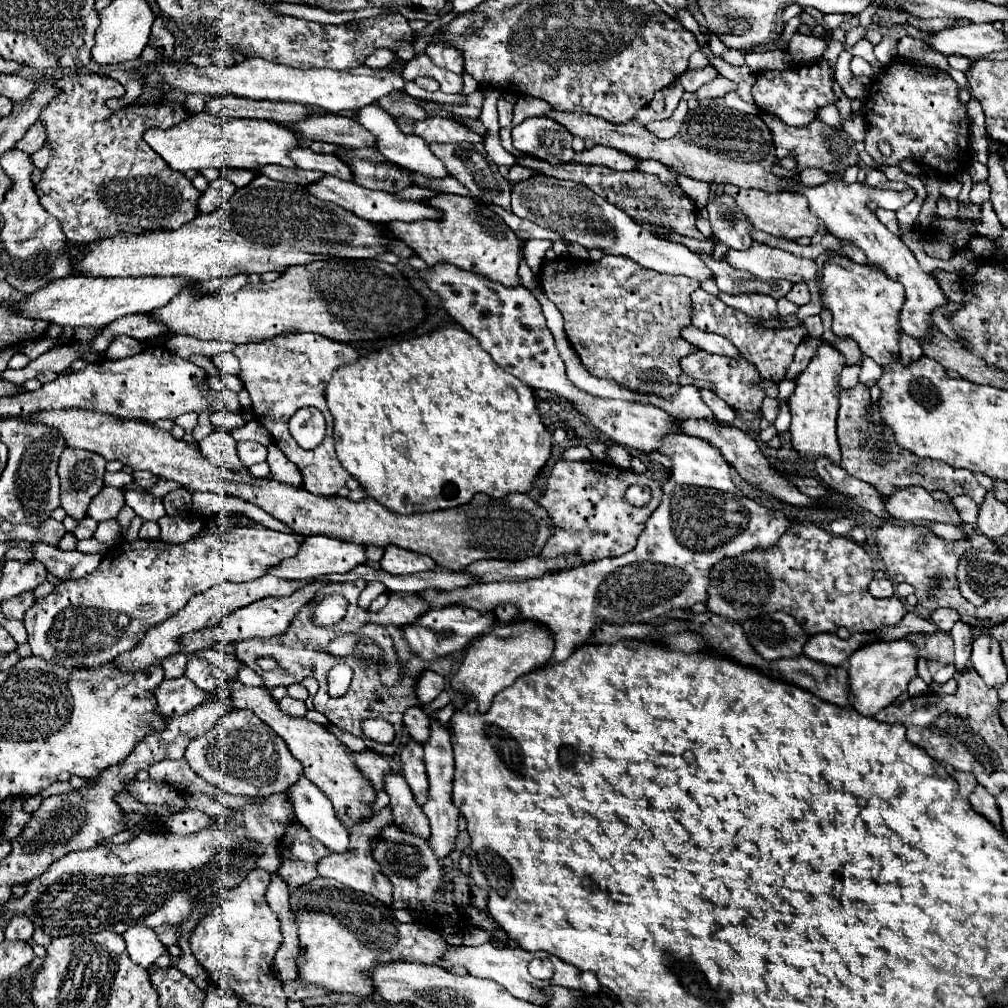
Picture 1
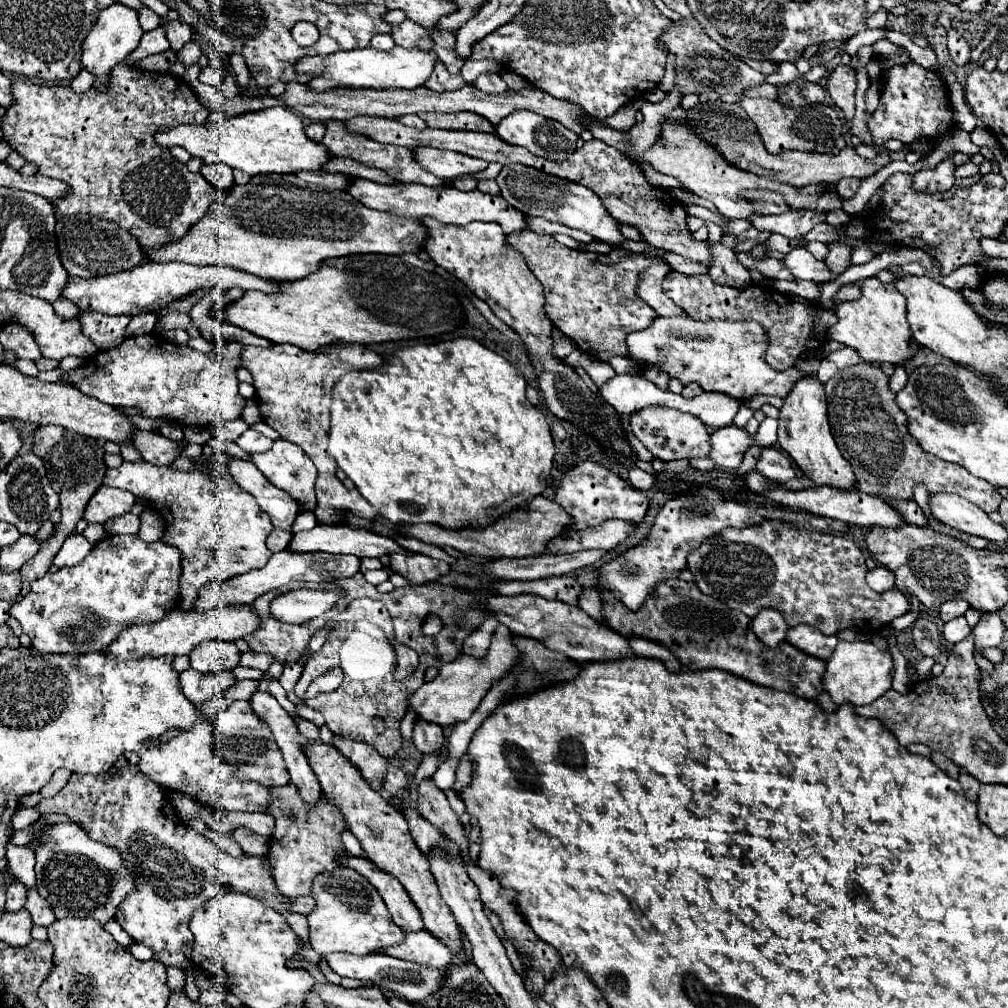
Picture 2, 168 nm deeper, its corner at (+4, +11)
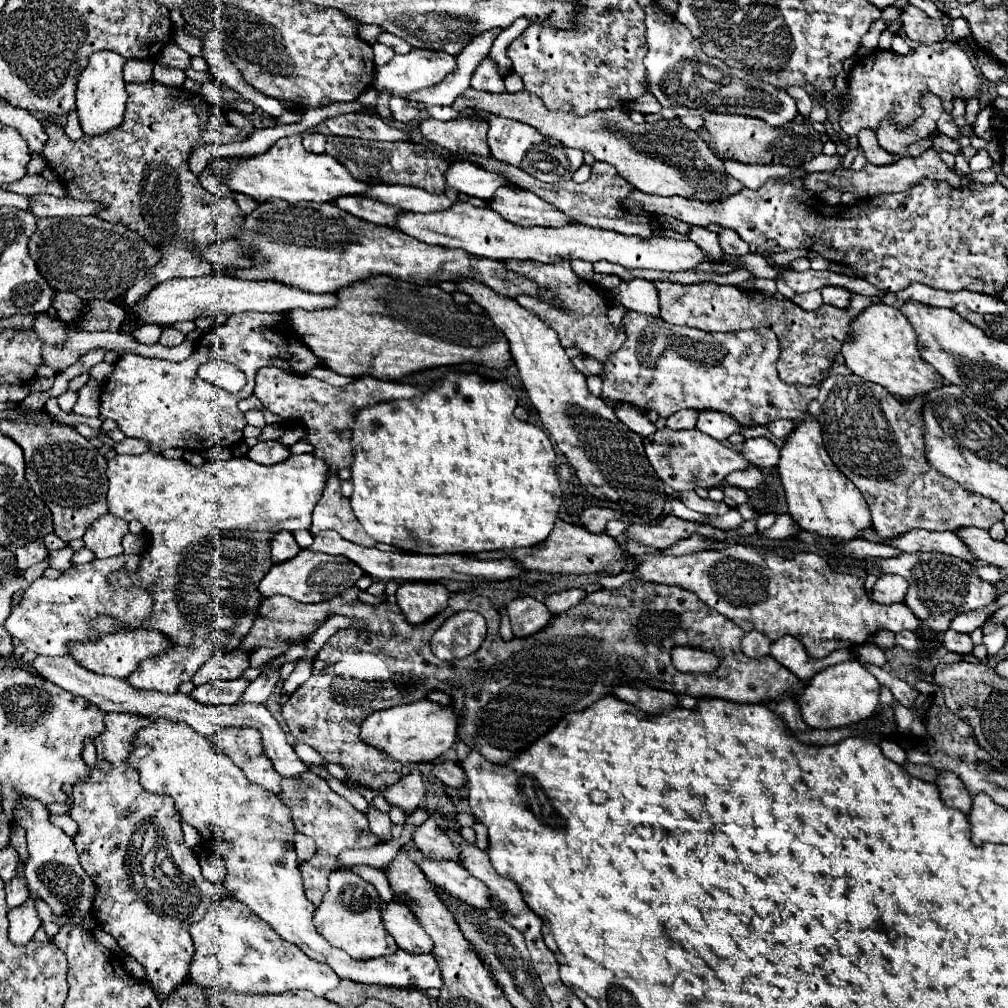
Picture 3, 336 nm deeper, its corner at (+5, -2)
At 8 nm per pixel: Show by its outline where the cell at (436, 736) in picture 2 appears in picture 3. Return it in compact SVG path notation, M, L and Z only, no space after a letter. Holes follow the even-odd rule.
M435 762L435 776L449 788L463 788L465 786L465 772L455 762Z

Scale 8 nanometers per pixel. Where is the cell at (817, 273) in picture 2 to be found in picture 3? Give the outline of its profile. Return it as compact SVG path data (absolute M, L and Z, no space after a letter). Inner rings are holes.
M825 286L821 288L823 300L825 304L837 306L837 308L849 308L849 300L851 300L851 292L847 288L839 288L839 286Z

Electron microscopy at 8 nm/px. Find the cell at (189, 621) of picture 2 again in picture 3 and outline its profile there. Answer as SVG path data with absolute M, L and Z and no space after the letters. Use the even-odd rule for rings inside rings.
M127 630L127 632L101 636L93 642L85 642L85 644L69 644L69 654L77 660L77 664L81 664L83 668L87 668L95 674L127 678L131 672L137 670L141 660L153 656L155 652L165 652L165 648L169 648L169 640L161 632L155 632L155 630Z

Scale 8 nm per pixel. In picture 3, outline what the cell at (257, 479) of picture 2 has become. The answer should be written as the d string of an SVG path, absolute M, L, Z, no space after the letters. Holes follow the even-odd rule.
M279 532L273 536L273 542L271 542L271 562L281 564L281 562L297 556L299 550L301 548L297 546L291 532Z

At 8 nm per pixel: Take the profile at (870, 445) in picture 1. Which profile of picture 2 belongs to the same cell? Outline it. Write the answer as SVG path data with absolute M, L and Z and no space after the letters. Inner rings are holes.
M866 363L840 371L826 383L828 419L838 449L852 465L858 479L858 489L868 495L888 495L896 499L912 499L916 483L926 483L930 493L956 493L986 513L998 511L1002 501L990 483L970 475L956 463L946 463L934 455L926 455L910 437L906 415L894 403L894 393L888 389L888 377Z

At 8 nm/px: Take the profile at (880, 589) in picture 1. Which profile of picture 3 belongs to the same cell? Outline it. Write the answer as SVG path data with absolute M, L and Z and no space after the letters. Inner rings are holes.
M879 576L873 588L873 600L877 604L895 604L895 602L903 602L905 592L907 592L909 584L905 578L901 576Z

